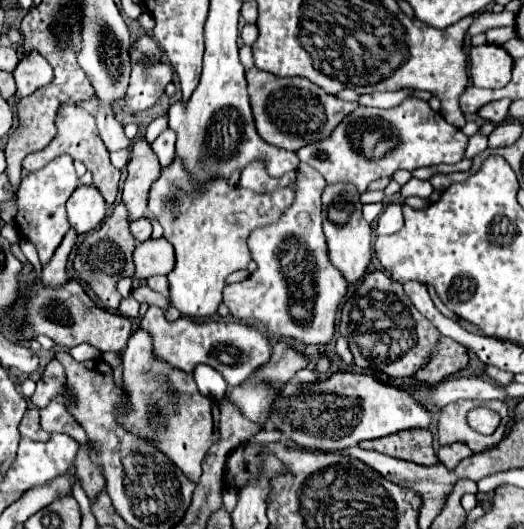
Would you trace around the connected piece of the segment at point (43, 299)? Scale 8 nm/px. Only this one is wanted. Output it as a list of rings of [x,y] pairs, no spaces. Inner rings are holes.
[[[30,280],[30,300],[26,304],[26,316],[22,328],[18,330],[18,340],[32,340],[34,336],[48,336],[62,348],[74,348],[82,342],[92,344],[100,352],[122,352],[132,334],[132,324],[118,312],[100,308],[82,288],[78,280],[66,280],[60,288],[44,286],[42,280]],[[36,286],[36,290],[32,290]]]

